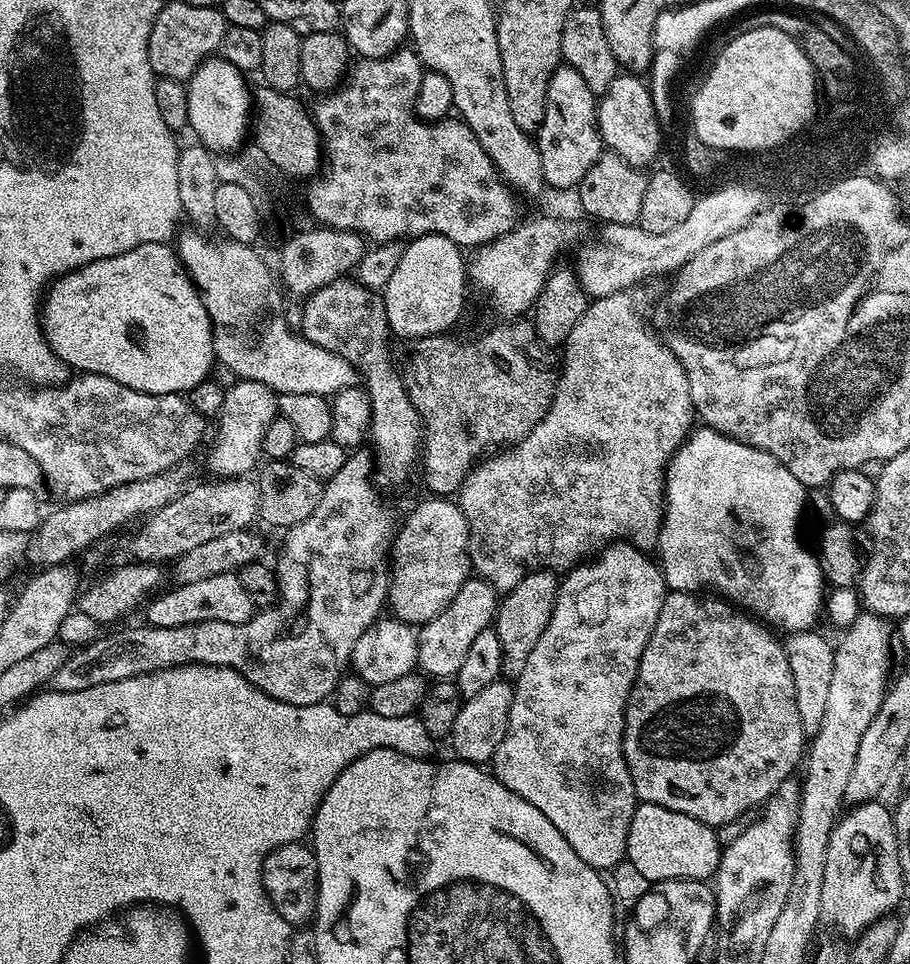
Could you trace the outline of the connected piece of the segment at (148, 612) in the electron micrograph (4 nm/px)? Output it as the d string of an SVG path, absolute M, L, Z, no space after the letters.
M235 572L217 574L212 578L203 579L202 582L193 582L189 585L176 584L169 592L163 592L153 595L143 609L144 616L148 619L145 621L154 628L173 628L207 620L218 622L221 626L244 624L254 615L250 594L246 594L246 589L242 587L239 575Z

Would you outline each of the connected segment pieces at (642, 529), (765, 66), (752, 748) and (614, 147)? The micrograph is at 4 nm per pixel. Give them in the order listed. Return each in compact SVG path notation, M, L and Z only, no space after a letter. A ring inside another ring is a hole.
M626 291L609 296L597 296L589 303L582 318L578 318L578 326L570 330L568 339L562 345L564 351L562 375L556 385L556 396L552 400L550 410L538 421L534 430L526 434L526 438L481 459L462 482L458 503L462 514L466 514L466 522L472 535L468 543L472 572L495 588L497 593L503 594L518 586L518 582L522 582L522 578L526 578L528 572L551 570L557 574L567 573L577 564L583 564L589 558L603 552L609 544L631 542L637 548L645 550L657 547L660 527L664 521L664 475L668 472L668 463L672 461L672 455L684 445L684 441L693 431L692 420L695 421L697 415L696 409L692 406L690 382L686 378L686 370L682 370L682 362L674 358L672 351L657 333L655 336L648 329L648 324L640 313L640 304L632 295L631 291Z
M751 32L745 40L729 39L724 49L716 56L716 61L712 64L712 69L708 72L708 77L700 84L700 89L696 92L696 97L692 100L692 127L691 131L706 143L708 146L720 148L725 154L736 152L739 148L750 148L749 150L759 150L763 144L774 143L774 138L788 136L789 130L794 130L798 122L803 122L806 113L812 112L812 72L806 70L806 54L800 48L800 44L787 36L782 38L780 32Z
M669 591L664 597L662 614L658 614L658 622L654 626L654 634L650 634L650 642L646 642L646 650L642 650L636 681L624 711L624 757L630 770L630 782L634 782L637 801L666 806L678 814L690 814L690 818L698 818L698 822L703 824L719 826L751 813L751 808L759 809L772 797L774 790L782 786L782 782L793 779L792 771L801 767L806 756L806 737L802 718L798 718L798 702L794 698L794 674L790 674L790 662L783 643L779 639L776 641L777 633L747 611L723 599L703 600L702 597L695 592L674 591Z
M618 74L614 82L599 97L596 105L596 125L600 127L600 138L604 147L618 158L630 162L630 166L641 170L656 160L660 152L660 129L662 123L656 116L649 85L636 74Z

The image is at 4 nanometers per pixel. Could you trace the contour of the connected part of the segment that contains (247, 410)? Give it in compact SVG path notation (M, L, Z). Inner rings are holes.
M239 379L234 383L225 391L222 410L216 420L216 444L208 456L210 474L221 479L245 477L253 467L254 470L259 465L258 460L261 461L263 455L263 435L279 413L279 401L272 389L253 380Z

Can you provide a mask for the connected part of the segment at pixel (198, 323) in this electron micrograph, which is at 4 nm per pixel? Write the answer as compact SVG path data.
M168 242L136 244L134 250L57 276L42 296L42 327L46 342L69 369L114 378L114 382L146 394L187 394L198 382L209 379L208 371L216 360L212 319L175 247Z

